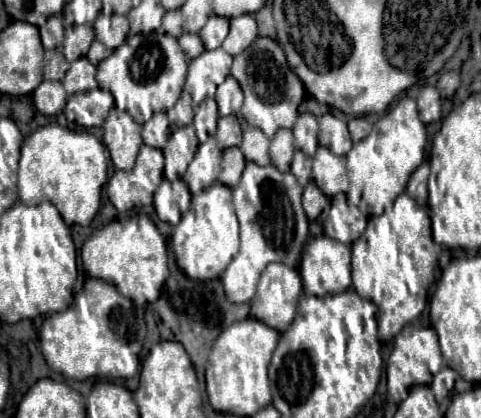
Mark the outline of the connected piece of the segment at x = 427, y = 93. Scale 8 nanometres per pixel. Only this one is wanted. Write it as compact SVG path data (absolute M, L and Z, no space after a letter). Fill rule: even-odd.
M426 85L418 95L418 111L420 119L424 123L434 123L440 119L442 105L440 105L440 93L434 85Z

